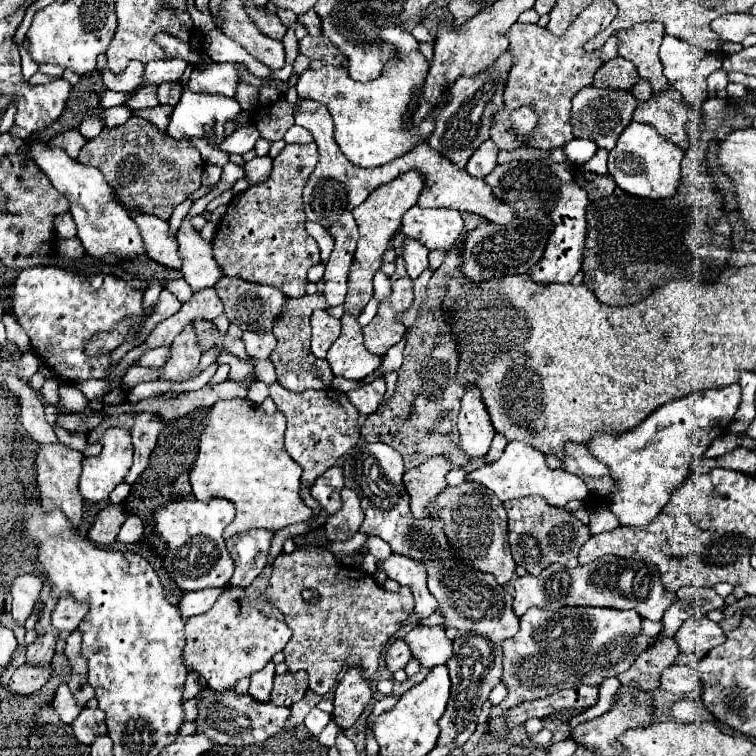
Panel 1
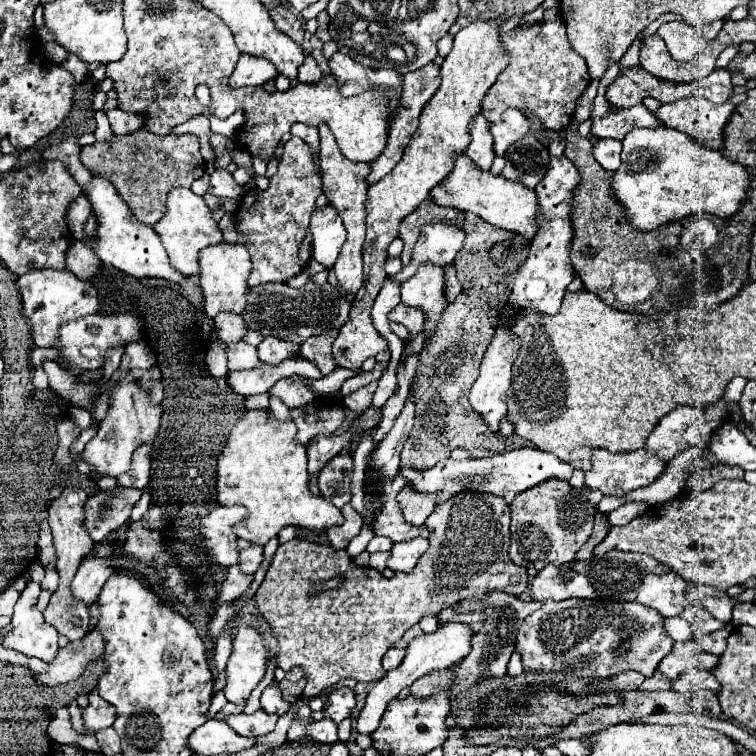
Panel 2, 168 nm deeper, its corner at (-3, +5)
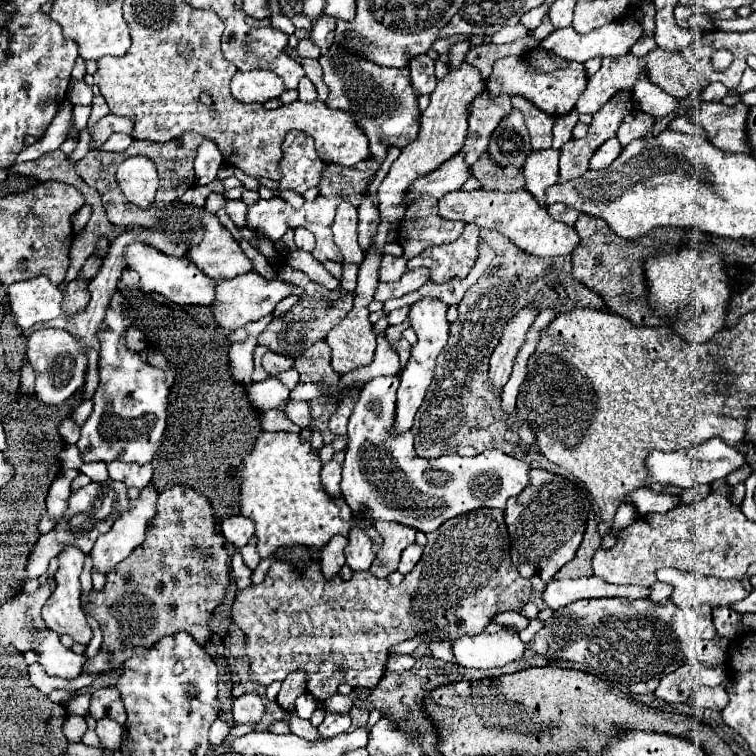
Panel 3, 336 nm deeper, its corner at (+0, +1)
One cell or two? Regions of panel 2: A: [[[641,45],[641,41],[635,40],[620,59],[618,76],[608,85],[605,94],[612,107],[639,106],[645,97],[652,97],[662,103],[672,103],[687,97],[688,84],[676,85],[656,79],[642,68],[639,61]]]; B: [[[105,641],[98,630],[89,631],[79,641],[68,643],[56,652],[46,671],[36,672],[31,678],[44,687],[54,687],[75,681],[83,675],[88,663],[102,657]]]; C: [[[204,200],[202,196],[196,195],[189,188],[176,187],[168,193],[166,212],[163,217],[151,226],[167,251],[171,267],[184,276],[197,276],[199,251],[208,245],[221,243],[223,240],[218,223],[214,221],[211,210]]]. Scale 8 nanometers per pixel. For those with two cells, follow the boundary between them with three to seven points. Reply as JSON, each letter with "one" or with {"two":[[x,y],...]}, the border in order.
{"A":"one","B":"one","C":"one"}

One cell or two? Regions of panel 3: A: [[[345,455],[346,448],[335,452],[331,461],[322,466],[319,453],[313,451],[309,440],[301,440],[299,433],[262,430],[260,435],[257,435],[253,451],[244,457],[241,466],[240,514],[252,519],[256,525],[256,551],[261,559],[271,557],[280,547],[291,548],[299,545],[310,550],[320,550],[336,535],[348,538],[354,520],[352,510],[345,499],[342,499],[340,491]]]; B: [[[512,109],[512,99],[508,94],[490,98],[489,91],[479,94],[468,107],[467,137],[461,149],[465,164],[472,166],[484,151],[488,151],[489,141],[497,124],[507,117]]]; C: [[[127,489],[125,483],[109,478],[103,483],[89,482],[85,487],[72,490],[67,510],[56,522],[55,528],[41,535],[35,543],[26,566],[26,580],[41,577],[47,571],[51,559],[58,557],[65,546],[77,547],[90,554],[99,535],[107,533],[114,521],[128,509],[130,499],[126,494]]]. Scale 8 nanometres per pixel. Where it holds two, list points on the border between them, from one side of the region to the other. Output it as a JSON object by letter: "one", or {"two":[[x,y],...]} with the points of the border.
{"A":{"two":[[322,466],[319,474],[322,487],[329,494],[340,496]]},"B":"one","C":"one"}

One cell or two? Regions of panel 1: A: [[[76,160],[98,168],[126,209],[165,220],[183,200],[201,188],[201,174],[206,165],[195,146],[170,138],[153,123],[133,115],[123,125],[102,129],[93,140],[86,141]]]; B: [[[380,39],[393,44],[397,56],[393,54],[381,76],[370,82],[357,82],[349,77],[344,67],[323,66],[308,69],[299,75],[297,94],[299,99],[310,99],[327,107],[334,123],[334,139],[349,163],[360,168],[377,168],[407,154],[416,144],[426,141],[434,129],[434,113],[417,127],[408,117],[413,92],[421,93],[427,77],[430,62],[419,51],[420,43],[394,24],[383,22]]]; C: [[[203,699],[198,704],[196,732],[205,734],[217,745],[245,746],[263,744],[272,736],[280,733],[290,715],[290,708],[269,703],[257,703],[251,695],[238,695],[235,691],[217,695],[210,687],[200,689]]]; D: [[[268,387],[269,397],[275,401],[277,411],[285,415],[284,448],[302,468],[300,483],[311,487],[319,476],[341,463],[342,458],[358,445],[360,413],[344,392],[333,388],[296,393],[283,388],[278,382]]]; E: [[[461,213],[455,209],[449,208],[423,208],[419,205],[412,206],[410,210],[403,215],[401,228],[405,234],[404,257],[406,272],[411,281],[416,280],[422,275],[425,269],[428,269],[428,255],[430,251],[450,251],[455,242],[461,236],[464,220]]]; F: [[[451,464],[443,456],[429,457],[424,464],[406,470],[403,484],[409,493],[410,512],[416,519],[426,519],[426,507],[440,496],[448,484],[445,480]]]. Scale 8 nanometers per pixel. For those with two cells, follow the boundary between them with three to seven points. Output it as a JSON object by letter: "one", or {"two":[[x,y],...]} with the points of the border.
{"A":"one","B":"one","C":"one","D":"one","E":{"two":[[405,237],[415,239],[429,251]]},"F":"one"}

